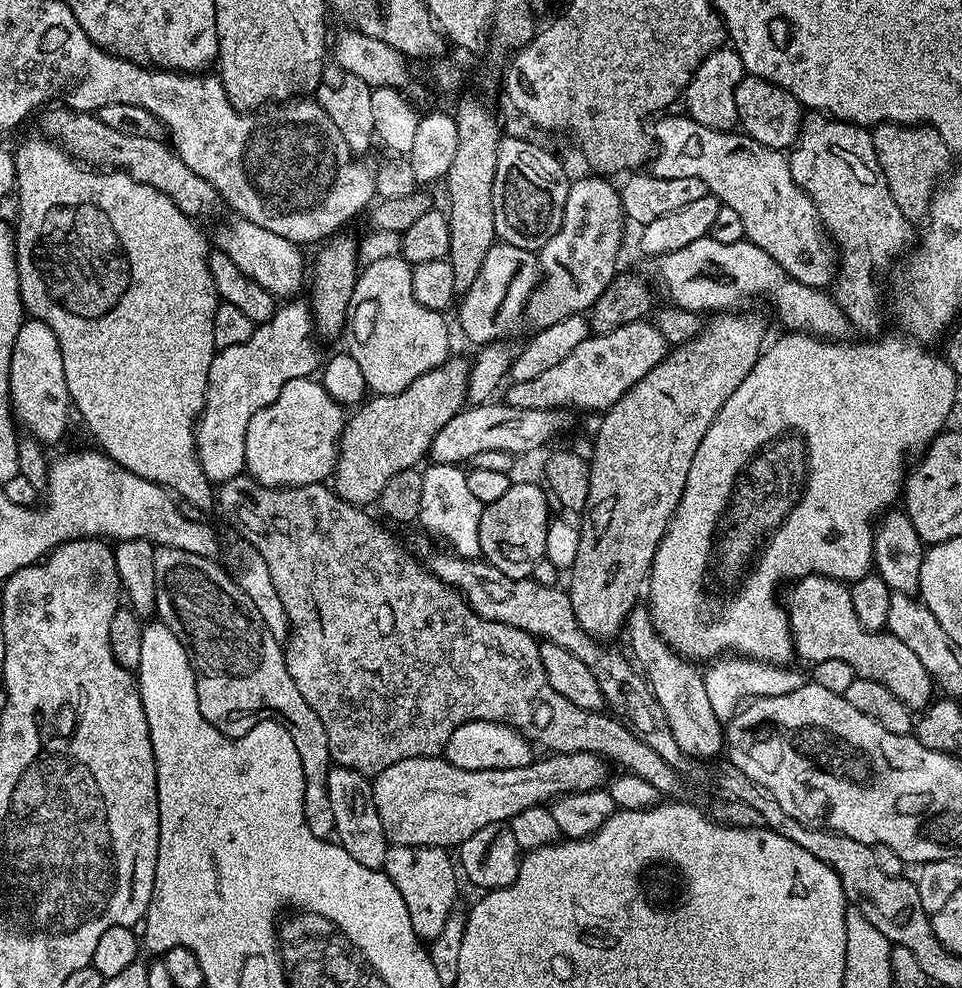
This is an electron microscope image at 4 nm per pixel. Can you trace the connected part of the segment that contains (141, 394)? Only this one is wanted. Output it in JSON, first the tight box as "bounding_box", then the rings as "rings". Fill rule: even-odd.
{"bounding_box":[14,139,222,512],"rings":[[[47,139],[24,140],[14,148],[16,158],[15,199],[20,199],[20,217],[14,220],[16,238],[16,265],[20,275],[20,297],[29,317],[42,320],[52,327],[62,350],[62,366],[66,370],[66,386],[71,403],[80,411],[90,431],[96,435],[101,449],[126,470],[138,474],[155,484],[163,484],[169,490],[181,488],[184,496],[198,509],[208,512],[216,508],[218,498],[215,487],[206,478],[204,465],[196,457],[196,429],[204,400],[208,397],[210,362],[217,354],[214,342],[214,314],[222,303],[216,292],[214,278],[207,263],[180,264],[180,240],[192,240],[196,236],[197,221],[175,204],[166,194],[154,190],[121,170],[93,170],[72,159],[59,144]]]}

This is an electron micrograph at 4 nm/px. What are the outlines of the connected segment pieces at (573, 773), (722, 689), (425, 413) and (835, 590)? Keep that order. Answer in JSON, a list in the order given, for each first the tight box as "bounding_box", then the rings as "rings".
[{"bounding_box":[371,752,610,850],"rings":[[[557,752],[545,757],[514,770],[458,770],[443,755],[406,758],[376,773],[371,781],[372,801],[393,845],[456,850],[482,826],[511,822],[522,810],[547,805],[571,792],[589,792],[610,776],[605,757],[593,752]]]},{"bounding_box":[702,654,806,722],"rings":[[[725,654],[711,661],[702,672],[711,709],[718,719],[727,722],[740,711],[743,705],[759,697],[777,696],[798,690],[806,682],[806,676],[792,667],[770,664],[767,660],[750,660],[746,656],[735,654]]]},{"bounding_box":[334,355,470,506],"rings":[[[449,355],[434,370],[422,374],[422,378],[414,378],[406,390],[398,390],[398,394],[386,394],[385,396],[373,395],[365,399],[355,409],[356,412],[347,417],[344,432],[340,436],[340,452],[336,456],[334,469],[334,491],[346,504],[368,506],[368,503],[379,501],[382,494],[382,486],[407,468],[416,468],[419,460],[429,455],[434,434],[454,418],[460,409],[465,407],[468,394],[468,370],[470,367],[469,357]]]},{"bounding_box":[786,576,934,710],"rings":[[[801,576],[791,585],[786,599],[788,624],[792,627],[795,651],[806,660],[841,660],[853,668],[856,676],[865,676],[874,682],[882,682],[886,690],[894,693],[907,708],[924,710],[933,703],[934,677],[926,670],[918,654],[887,630],[873,630],[862,626],[858,614],[854,614],[854,602],[849,585],[829,576]]]}]

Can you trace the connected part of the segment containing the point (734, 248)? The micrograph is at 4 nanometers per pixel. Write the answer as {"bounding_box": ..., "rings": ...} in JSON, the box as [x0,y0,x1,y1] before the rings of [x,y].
{"bounding_box":[655,234,850,340],"rings":[[[709,234],[680,250],[665,253],[655,264],[656,276],[675,307],[697,314],[736,310],[747,305],[744,303],[751,296],[760,294],[768,296],[769,302],[776,307],[785,329],[803,330],[834,340],[844,340],[850,331],[847,316],[827,291],[793,280],[766,250],[754,246],[746,238],[738,242],[718,242]]]}

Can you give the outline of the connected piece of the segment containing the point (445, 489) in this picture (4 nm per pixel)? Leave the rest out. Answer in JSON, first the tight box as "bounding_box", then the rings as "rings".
{"bounding_box":[419,463,482,558],"rings":[[[429,463],[427,467],[423,469],[422,510],[419,523],[425,524],[434,535],[441,536],[449,544],[445,545],[455,555],[469,558],[479,557],[478,522],[482,505],[470,491],[465,469],[454,464]]]}

